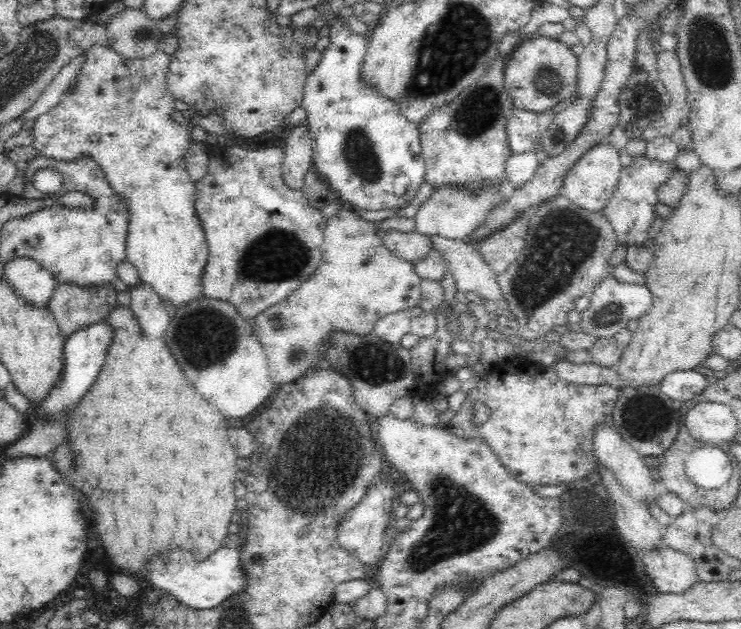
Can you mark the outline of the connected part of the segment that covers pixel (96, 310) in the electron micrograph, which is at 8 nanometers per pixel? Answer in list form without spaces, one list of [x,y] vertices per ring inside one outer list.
[[[57,282],[47,307],[53,312],[62,337],[70,337],[78,329],[97,323],[118,306],[117,290],[111,284],[100,288]]]

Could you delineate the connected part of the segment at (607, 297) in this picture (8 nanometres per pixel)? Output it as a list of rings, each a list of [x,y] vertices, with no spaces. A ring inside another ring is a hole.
[[[611,272],[611,275],[609,273],[590,293],[590,304],[586,310],[579,313],[578,325],[582,333],[590,334],[596,339],[612,337],[621,332],[622,328],[626,328],[632,318],[640,318],[650,306],[652,306],[652,293],[646,285],[618,281]]]

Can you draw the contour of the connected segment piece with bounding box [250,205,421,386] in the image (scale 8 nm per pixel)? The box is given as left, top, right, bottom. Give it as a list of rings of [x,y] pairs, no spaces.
[[[344,205],[329,218],[323,232],[322,258],[314,274],[304,280],[282,302],[259,312],[250,321],[254,333],[268,354],[270,379],[276,386],[293,382],[307,371],[321,365],[321,346],[333,331],[366,335],[373,332],[374,322],[390,312],[406,310],[418,304],[421,296],[420,277],[414,272],[414,265],[403,258],[394,256],[376,236],[376,225],[362,220],[353,213],[353,208]]]

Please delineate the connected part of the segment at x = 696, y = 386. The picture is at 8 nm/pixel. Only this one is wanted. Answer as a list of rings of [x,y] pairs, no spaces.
[[[678,370],[667,375],[658,389],[666,398],[684,404],[697,396],[696,394],[700,394],[707,385],[705,376],[699,370]]]

